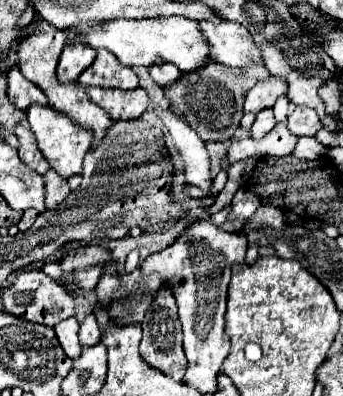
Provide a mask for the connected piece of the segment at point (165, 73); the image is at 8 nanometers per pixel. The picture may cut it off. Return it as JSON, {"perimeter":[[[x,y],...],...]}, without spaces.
{"perimeter":[[[152,65],[150,67],[150,77],[156,85],[166,87],[166,85],[172,85],[172,83],[178,81],[180,71],[176,69],[176,65]]]}

